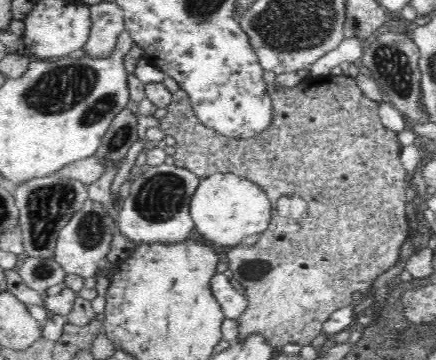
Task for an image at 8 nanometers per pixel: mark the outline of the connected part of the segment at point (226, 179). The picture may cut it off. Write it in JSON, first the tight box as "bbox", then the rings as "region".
{"bbox":[187,172,271,247],"region":[[[215,172],[200,179],[189,198],[187,211],[201,241],[215,247],[244,243],[246,238],[263,233],[271,221],[270,203],[259,187],[227,172]]]}

